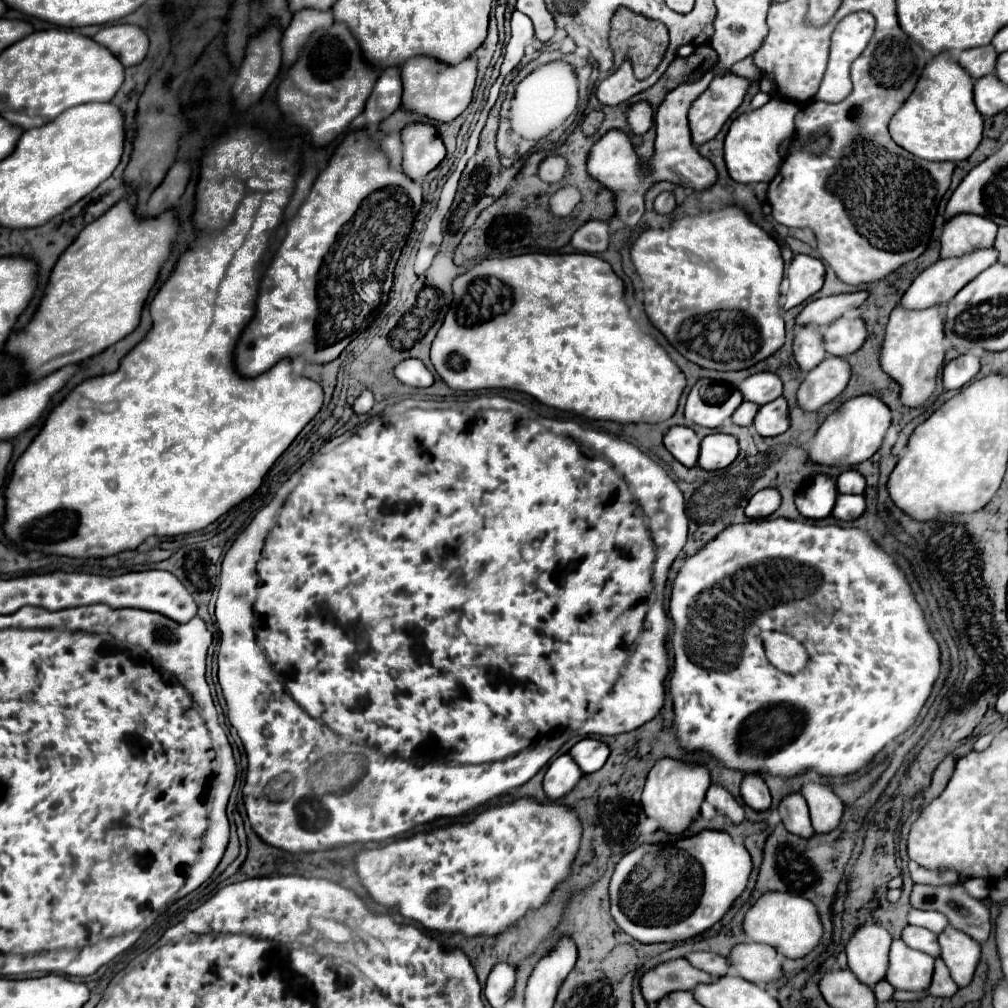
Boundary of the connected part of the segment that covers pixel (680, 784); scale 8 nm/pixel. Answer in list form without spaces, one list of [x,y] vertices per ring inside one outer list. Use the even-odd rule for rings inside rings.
[[[661,758],[647,776],[641,802],[647,816],[653,816],[659,822],[661,830],[669,834],[681,834],[683,830],[689,828],[693,816],[699,814],[701,802],[709,786],[711,786],[711,776],[703,764],[681,762],[675,758]]]

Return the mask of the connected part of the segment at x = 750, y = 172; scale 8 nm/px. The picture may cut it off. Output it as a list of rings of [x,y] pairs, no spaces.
[[[771,98],[763,108],[743,112],[731,122],[729,132],[725,136],[725,164],[729,176],[735,182],[757,184],[757,182],[771,182],[775,178],[782,162],[777,154],[777,148],[781,140],[794,133],[794,118],[799,110],[794,109],[792,102]]]

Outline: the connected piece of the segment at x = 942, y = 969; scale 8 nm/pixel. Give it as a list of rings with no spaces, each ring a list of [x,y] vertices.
[[[935,958],[935,974],[929,986],[929,994],[933,996],[953,996],[957,992],[957,984],[951,980],[947,966],[941,958]]]

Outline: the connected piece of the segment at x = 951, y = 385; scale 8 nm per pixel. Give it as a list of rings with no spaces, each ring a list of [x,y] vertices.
[[[963,354],[943,368],[943,386],[947,390],[959,390],[963,388],[969,380],[973,380],[979,372],[979,356],[975,354]]]

